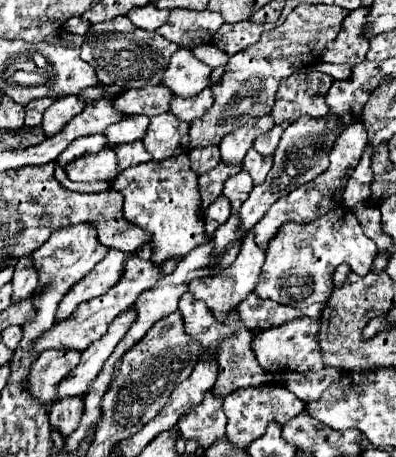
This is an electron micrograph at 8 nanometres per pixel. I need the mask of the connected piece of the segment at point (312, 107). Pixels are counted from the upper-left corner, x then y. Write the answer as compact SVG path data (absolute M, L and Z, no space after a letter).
M307 68L287 78L279 88L271 112L275 124L281 124L285 120L295 122L299 116L313 116L313 118L325 116L327 114L325 94L331 82L333 82L331 76L321 74L315 68Z

